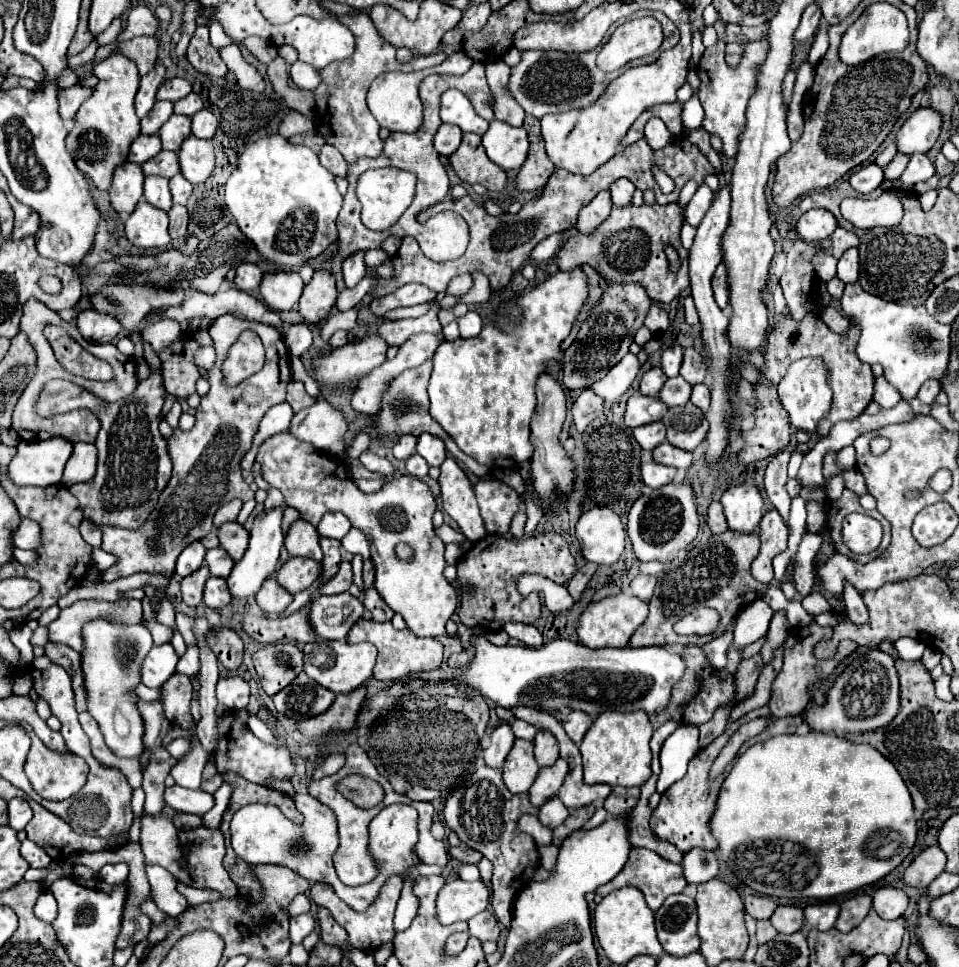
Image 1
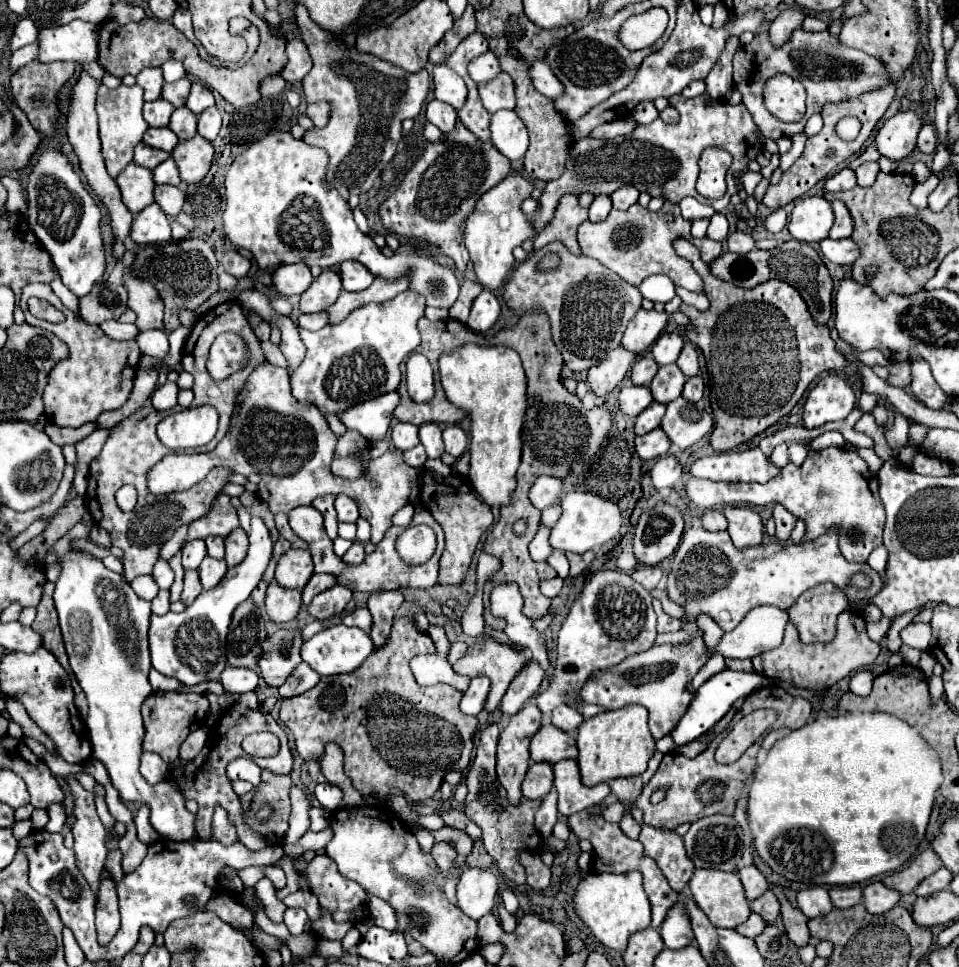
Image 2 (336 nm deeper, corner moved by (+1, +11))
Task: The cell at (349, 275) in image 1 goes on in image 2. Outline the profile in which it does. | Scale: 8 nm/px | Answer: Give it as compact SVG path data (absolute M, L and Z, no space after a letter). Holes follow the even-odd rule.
M344 261L340 265L340 277L346 291L362 291L374 281L374 275L368 271L368 267L358 261Z

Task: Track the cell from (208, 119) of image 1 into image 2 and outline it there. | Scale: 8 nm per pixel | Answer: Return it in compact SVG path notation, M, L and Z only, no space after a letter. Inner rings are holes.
M208 107L206 111L202 111L198 115L198 133L208 141L216 139L220 125L222 125L222 117L220 117L220 111L216 107Z

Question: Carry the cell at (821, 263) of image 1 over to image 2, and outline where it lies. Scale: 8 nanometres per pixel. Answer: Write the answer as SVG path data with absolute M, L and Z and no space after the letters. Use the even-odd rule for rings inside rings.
M783 208L773 210L764 220L763 225L768 232L781 231L787 222L787 214Z

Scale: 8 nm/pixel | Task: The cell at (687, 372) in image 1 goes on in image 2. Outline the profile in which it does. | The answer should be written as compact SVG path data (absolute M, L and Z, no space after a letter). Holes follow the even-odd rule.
M686 343L686 345L684 345L684 349L682 349L676 365L682 369L682 373L684 373L686 377L698 375L698 369L700 369L700 367L698 367L698 353L696 353L696 347L694 347L692 343Z

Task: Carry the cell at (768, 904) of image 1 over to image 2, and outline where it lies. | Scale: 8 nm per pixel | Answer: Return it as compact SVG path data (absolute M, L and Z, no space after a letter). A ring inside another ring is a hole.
M754 865L740 869L740 881L744 885L744 891L746 891L746 899L748 901L754 901L760 895L764 895L764 891L768 891L766 877Z

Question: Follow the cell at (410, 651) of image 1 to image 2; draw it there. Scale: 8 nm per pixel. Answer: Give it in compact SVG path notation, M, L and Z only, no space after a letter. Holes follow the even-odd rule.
M366 607L354 609L354 611L344 619L344 625L354 625L354 627L360 627L362 631L370 633L370 629L372 629L372 615L370 615L370 611L368 611Z

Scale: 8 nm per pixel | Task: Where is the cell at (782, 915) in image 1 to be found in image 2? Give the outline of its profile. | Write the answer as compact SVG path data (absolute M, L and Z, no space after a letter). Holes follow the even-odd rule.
M766 891L762 897L752 901L752 911L762 915L766 923L774 923L780 917L780 899L774 891Z

